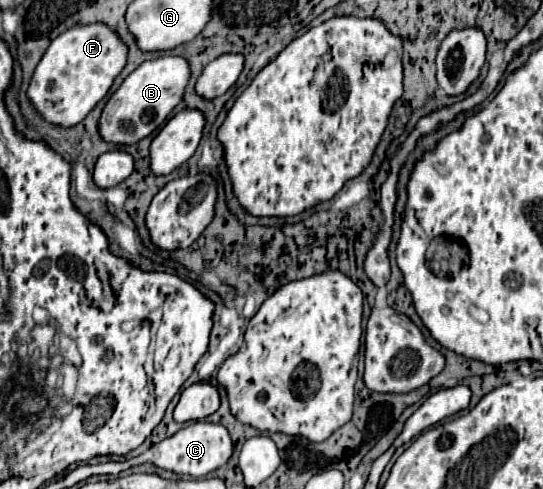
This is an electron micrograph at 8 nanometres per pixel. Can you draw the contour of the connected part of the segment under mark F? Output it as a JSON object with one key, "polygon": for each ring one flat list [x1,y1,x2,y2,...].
{"polygon":[[102,23,72,27,58,35,42,55,34,69,26,97,48,123,74,127,96,107,100,99,106,97,116,75,126,65,126,51,128,49,118,35]]}

